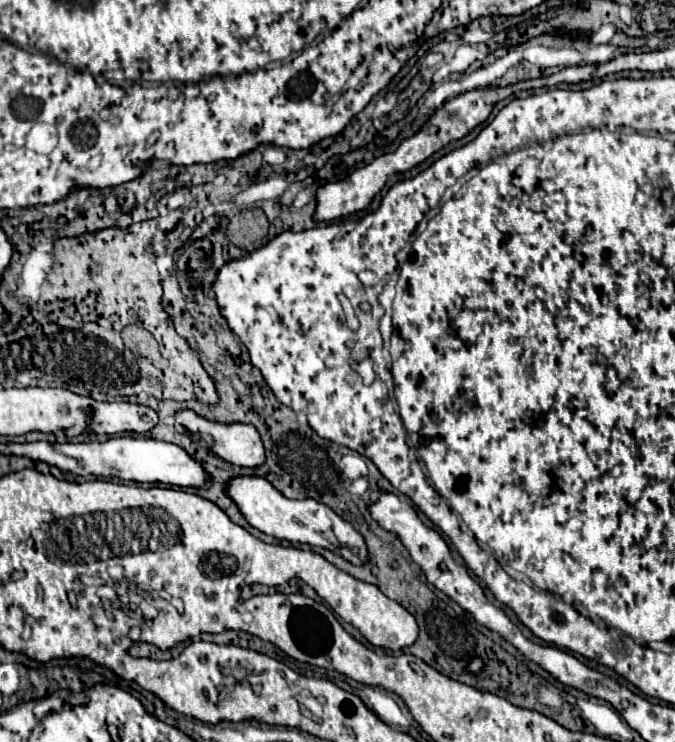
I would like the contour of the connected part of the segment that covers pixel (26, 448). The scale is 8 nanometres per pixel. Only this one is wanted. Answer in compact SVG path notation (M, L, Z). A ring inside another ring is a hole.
M114 437L104 443L8 443L8 455L26 455L34 461L46 461L50 465L60 467L62 471L74 475L96 475L96 477L118 477L122 481L138 481L138 483L166 483L172 487L196 487L206 489L210 483L208 471L198 463L192 455L186 453L180 445L158 441L158 439L134 439L134 437Z

